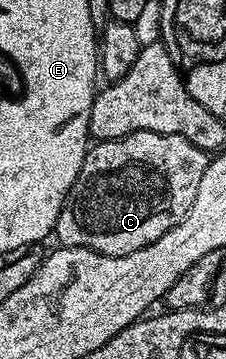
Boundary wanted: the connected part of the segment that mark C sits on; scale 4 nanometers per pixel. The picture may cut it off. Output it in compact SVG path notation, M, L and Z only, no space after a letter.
M133 132L124 138L96 141L88 149L81 172L77 172L77 180L73 188L69 188L69 196L57 216L53 234L56 239L59 237L58 245L89 248L105 256L129 256L129 252L137 252L161 240L161 236L179 226L189 208L193 208L208 161L208 151L197 148L197 144L161 132Z

